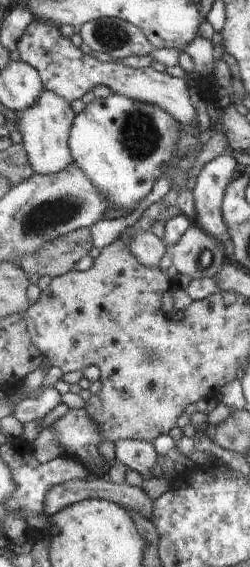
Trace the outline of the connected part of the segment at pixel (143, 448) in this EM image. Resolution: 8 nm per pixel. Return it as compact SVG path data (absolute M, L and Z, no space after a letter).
M120 440L116 444L116 459L123 463L131 471L140 475L144 482L144 488L148 488L145 483L152 480L154 464L157 463L158 454L154 451L154 446L150 442L140 440Z

